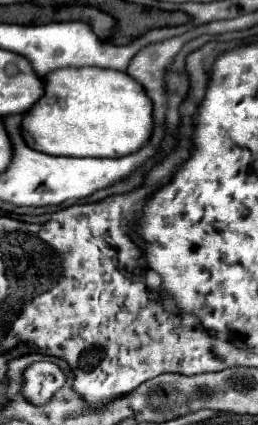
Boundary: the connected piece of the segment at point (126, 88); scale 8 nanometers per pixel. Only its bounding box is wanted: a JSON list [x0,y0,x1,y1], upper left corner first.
[21,66,153,158]

